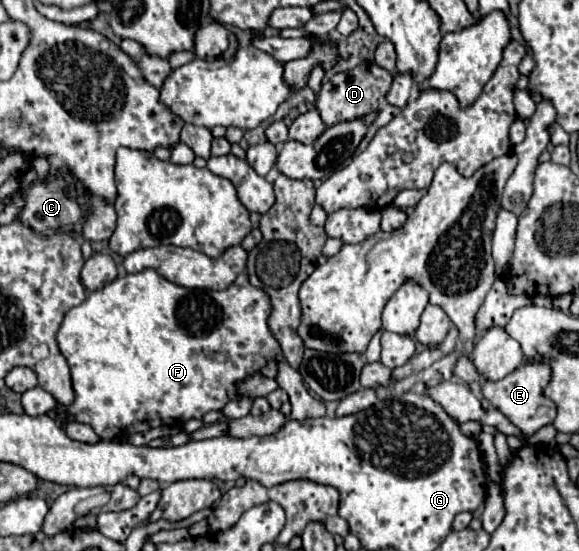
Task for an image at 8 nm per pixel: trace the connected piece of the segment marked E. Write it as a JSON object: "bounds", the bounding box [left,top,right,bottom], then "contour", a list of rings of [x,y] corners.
{"bounds":[481,360,555,436],"contour":[[[543,360],[537,362],[523,362],[503,380],[485,380],[481,386],[483,398],[489,400],[491,406],[501,410],[521,432],[523,436],[531,436],[539,428],[551,424],[555,420],[555,402],[543,394],[545,386],[551,382],[551,366]]]}

